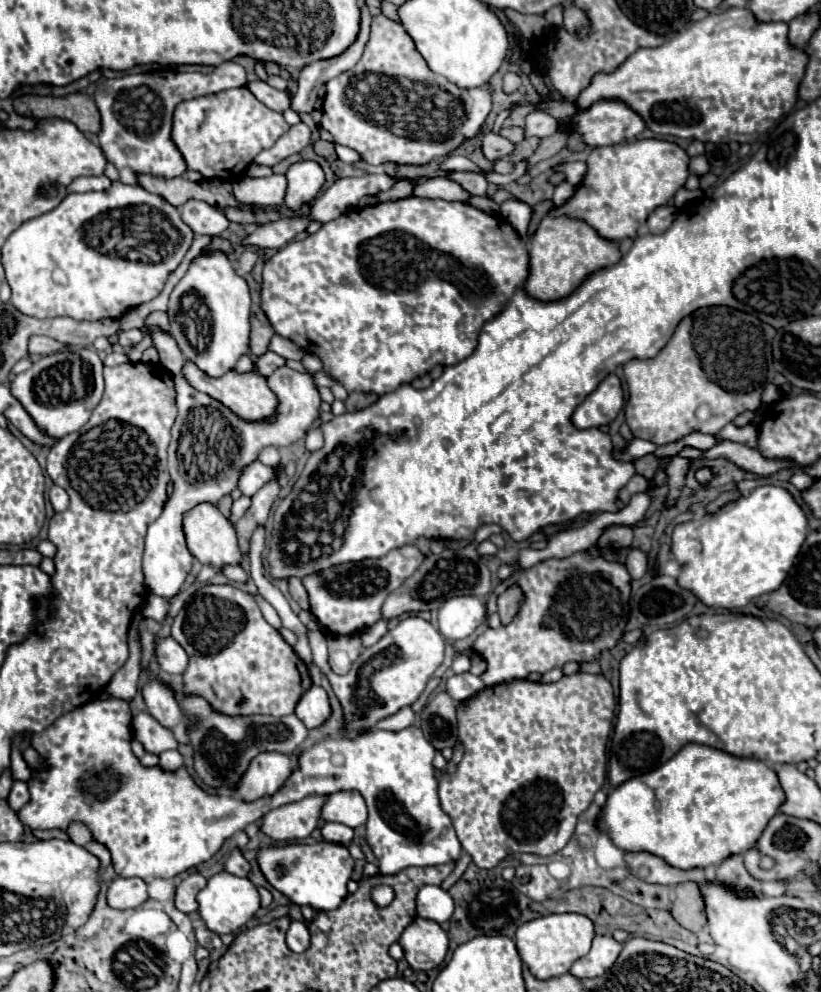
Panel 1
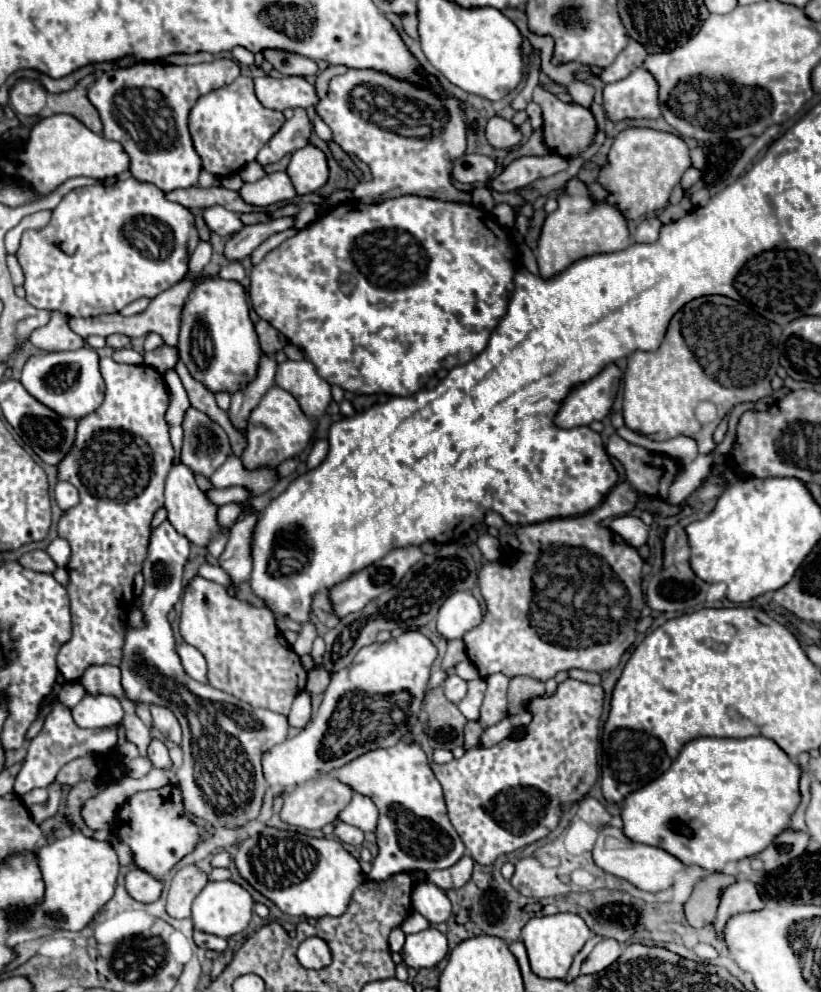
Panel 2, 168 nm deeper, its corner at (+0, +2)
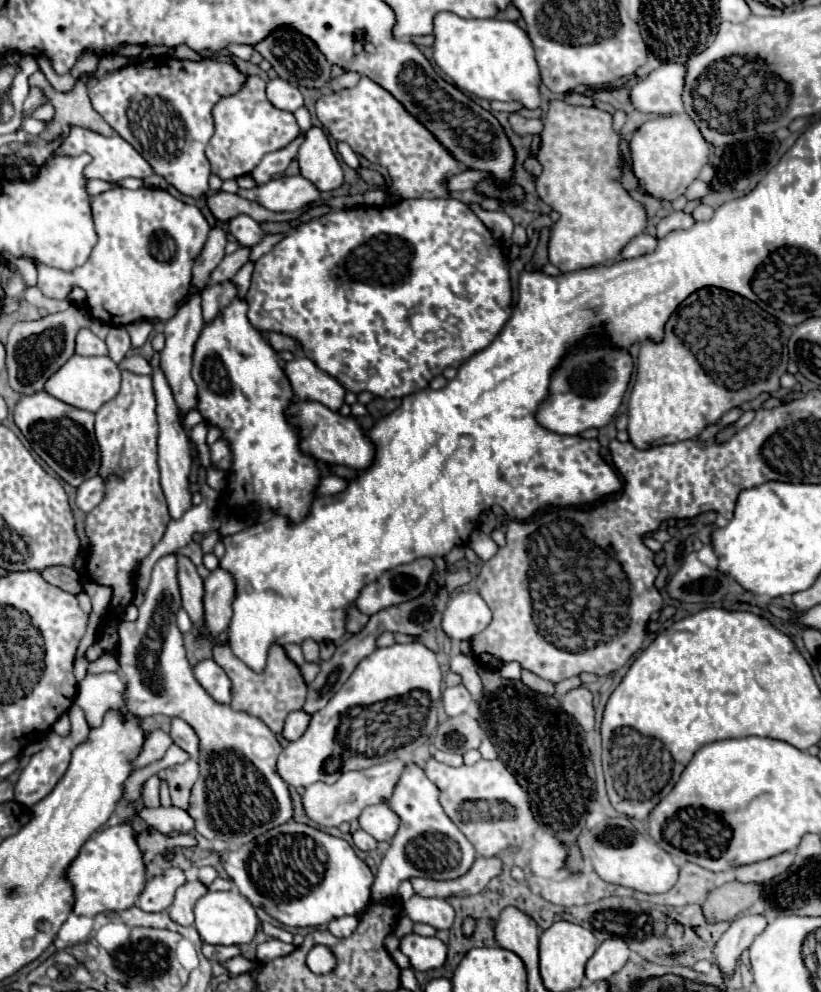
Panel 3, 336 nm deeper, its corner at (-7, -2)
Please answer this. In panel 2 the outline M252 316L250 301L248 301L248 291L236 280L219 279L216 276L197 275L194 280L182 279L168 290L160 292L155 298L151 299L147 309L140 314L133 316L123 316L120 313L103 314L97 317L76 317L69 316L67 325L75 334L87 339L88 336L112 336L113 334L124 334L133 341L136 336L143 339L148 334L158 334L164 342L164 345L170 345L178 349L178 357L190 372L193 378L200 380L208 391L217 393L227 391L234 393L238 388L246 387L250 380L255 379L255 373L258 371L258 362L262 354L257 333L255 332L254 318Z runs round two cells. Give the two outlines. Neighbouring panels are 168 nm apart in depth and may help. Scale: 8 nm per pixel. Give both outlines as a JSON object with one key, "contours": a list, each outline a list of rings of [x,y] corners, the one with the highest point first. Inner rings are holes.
{"contours":[[[[197,275],[181,311],[178,357],[208,391],[234,393],[255,379],[262,354],[255,332],[248,291],[236,280]]],[[[182,279],[168,290],[160,292],[155,298],[151,299],[147,309],[140,314],[133,316],[123,316],[120,313],[103,314],[97,317],[76,317],[69,316],[67,318],[67,325],[75,334],[81,336],[83,339],[87,339],[88,336],[112,336],[113,334],[124,334],[129,336],[133,341],[137,340],[136,336],[141,336],[143,339],[148,334],[158,334],[164,342],[164,345],[170,345],[170,347],[176,349],[178,347],[178,334],[180,332],[180,317],[181,311],[187,301],[187,297],[190,296],[191,289],[194,287],[194,280]]]]}

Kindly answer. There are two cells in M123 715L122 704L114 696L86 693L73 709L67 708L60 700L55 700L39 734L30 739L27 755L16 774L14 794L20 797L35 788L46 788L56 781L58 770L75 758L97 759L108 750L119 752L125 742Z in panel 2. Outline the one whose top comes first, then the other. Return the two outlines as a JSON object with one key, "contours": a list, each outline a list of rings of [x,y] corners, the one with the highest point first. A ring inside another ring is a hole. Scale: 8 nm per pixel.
{"contours":[[[[90,695],[78,702],[72,709],[72,718],[83,729],[108,729],[122,723],[124,710],[114,696]]],[[[55,700],[51,711],[45,717],[43,727],[35,738],[30,739],[27,755],[22,762],[19,773],[16,774],[14,794],[23,796],[35,788],[46,788],[56,781],[58,770],[75,758],[100,758],[105,751],[120,751],[125,742],[122,723],[112,725],[108,729],[83,729],[75,724],[72,709],[67,708],[60,700]]]]}

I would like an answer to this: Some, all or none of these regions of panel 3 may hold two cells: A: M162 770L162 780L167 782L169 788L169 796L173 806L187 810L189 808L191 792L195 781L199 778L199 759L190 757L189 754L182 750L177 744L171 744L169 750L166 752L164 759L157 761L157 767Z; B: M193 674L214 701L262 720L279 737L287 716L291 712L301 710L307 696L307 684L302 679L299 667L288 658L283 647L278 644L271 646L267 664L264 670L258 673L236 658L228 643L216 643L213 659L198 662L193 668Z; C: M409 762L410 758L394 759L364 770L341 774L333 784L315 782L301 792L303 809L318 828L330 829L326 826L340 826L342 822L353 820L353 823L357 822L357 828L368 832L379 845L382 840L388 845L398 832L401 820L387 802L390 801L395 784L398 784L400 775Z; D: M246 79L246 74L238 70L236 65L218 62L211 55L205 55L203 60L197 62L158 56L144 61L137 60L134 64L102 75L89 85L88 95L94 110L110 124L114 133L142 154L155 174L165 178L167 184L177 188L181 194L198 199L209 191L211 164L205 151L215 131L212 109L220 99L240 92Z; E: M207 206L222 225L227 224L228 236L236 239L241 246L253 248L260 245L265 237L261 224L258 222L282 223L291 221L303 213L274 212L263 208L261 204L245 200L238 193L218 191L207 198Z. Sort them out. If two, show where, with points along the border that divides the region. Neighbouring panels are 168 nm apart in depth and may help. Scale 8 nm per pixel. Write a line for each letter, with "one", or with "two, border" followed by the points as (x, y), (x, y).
A: two, border (190, 758), (176, 764), (162, 770)
B: two, border (213, 659), (231, 682), (230, 704)
C: two, border (386, 803), (380, 802), (367, 806), (359, 814), (356, 819), (357, 821)
D: one
E: two, border (257, 222), (249, 215), (241, 213), (233, 217), (227, 224)

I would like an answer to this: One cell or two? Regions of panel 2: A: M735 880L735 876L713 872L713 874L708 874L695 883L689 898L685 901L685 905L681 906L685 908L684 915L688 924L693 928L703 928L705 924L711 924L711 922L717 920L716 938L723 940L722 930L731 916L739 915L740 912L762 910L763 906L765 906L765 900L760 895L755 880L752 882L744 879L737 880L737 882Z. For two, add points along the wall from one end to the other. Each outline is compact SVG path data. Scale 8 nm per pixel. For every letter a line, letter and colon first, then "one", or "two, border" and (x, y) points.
A: two, border (734, 882), (727, 885), (721, 891), (715, 916), (716, 919)

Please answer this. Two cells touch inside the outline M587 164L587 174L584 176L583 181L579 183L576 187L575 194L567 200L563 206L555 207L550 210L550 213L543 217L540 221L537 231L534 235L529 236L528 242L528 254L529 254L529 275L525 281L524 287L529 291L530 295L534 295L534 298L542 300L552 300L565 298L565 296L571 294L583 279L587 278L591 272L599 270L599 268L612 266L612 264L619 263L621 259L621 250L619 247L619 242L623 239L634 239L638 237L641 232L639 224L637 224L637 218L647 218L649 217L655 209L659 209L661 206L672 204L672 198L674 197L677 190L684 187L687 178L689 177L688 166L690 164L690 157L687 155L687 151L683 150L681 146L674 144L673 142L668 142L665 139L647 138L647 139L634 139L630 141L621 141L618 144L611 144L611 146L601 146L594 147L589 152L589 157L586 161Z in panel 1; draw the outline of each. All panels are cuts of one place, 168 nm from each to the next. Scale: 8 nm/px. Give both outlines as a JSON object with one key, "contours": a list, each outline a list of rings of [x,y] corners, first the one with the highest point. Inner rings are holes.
{"contours":[[[[647,138],[594,147],[586,161],[587,174],[575,194],[563,206],[550,210],[550,216],[571,216],[592,226],[607,240],[634,239],[641,232],[637,218],[649,217],[655,209],[672,204],[677,190],[689,177],[690,157],[681,146],[665,139]]],[[[566,215],[544,216],[528,242],[529,275],[524,287],[542,300],[565,298],[591,272],[619,263],[622,257],[618,242],[603,238],[587,222]]]]}

